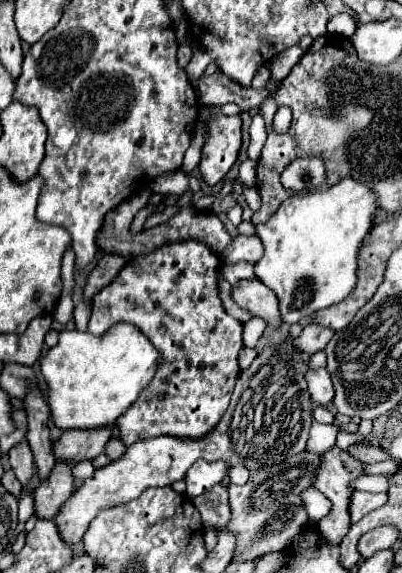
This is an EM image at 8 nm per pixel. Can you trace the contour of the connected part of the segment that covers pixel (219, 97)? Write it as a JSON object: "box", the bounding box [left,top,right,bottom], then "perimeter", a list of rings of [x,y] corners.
{"box":[195,72,267,110],"perimeter":[[[215,72],[209,78],[195,82],[195,92],[199,102],[213,104],[213,106],[225,106],[229,102],[241,106],[243,110],[249,110],[251,106],[257,106],[265,100],[267,90],[255,90],[255,88],[243,88],[231,78],[227,78],[223,72]]]}

